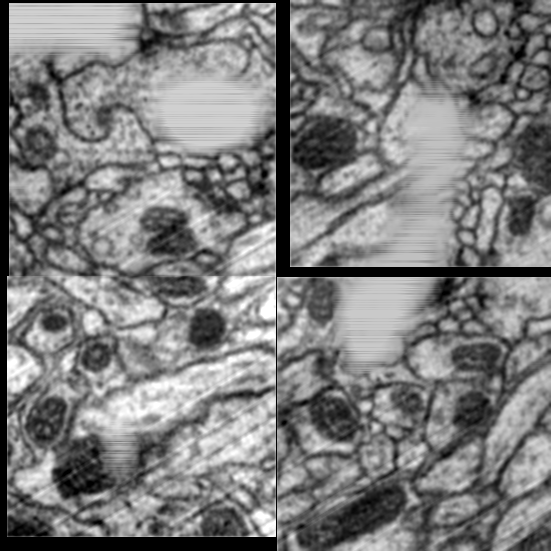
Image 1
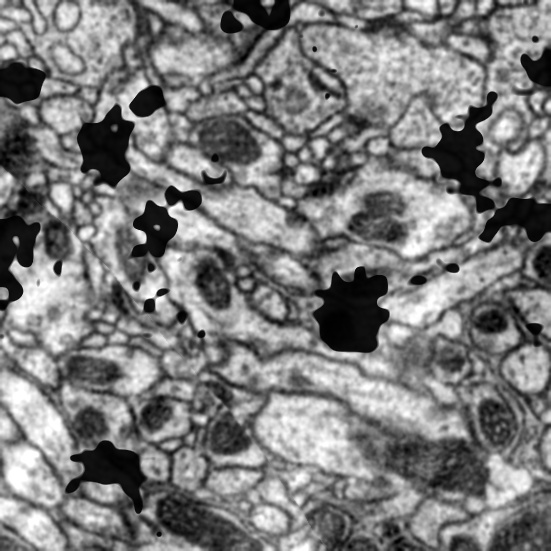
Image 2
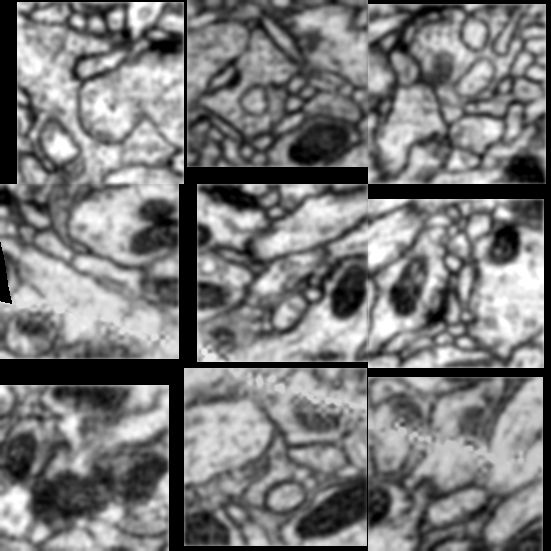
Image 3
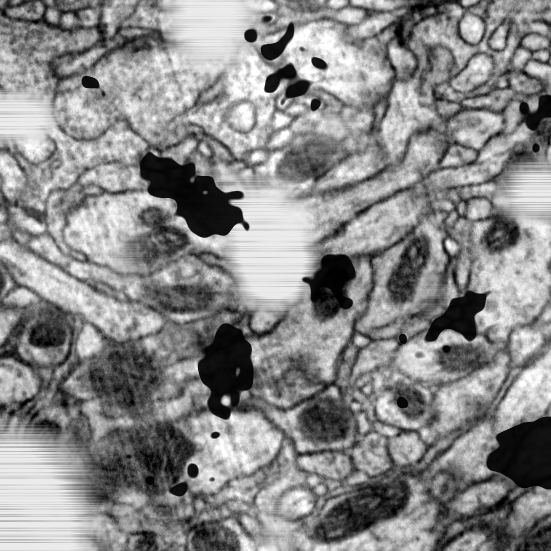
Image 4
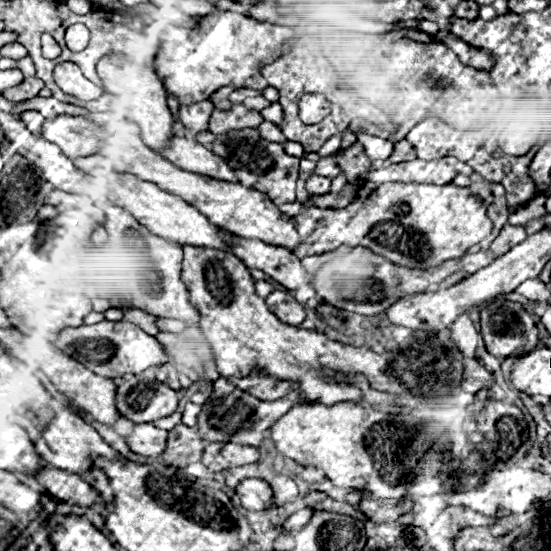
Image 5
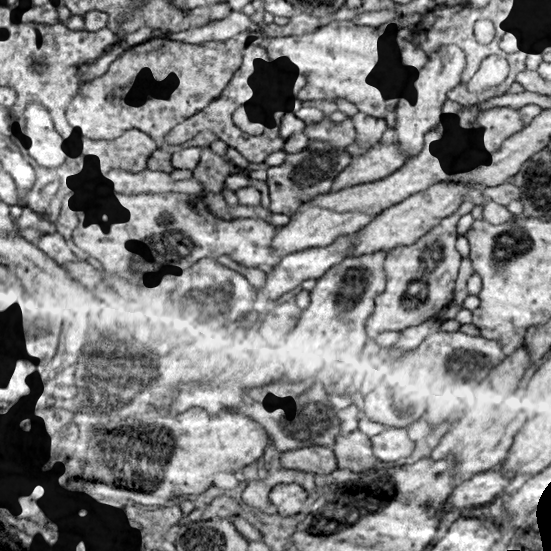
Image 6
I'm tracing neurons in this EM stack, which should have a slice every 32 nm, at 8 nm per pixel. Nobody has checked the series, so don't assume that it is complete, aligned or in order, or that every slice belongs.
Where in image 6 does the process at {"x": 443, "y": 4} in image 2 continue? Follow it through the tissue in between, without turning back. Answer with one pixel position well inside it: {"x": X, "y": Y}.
{"x": 93, "y": 20}

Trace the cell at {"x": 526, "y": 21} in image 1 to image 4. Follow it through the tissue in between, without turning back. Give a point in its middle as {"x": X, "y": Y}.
{"x": 543, "y": 28}

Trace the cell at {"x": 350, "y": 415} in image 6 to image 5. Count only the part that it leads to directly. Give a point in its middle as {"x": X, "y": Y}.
{"x": 190, "y": 416}

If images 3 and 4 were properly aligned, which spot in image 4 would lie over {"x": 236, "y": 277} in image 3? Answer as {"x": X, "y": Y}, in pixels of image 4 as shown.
{"x": 215, "y": 281}

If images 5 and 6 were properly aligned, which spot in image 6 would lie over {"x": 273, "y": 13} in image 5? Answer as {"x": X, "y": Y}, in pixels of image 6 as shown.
{"x": 291, "y": 23}

